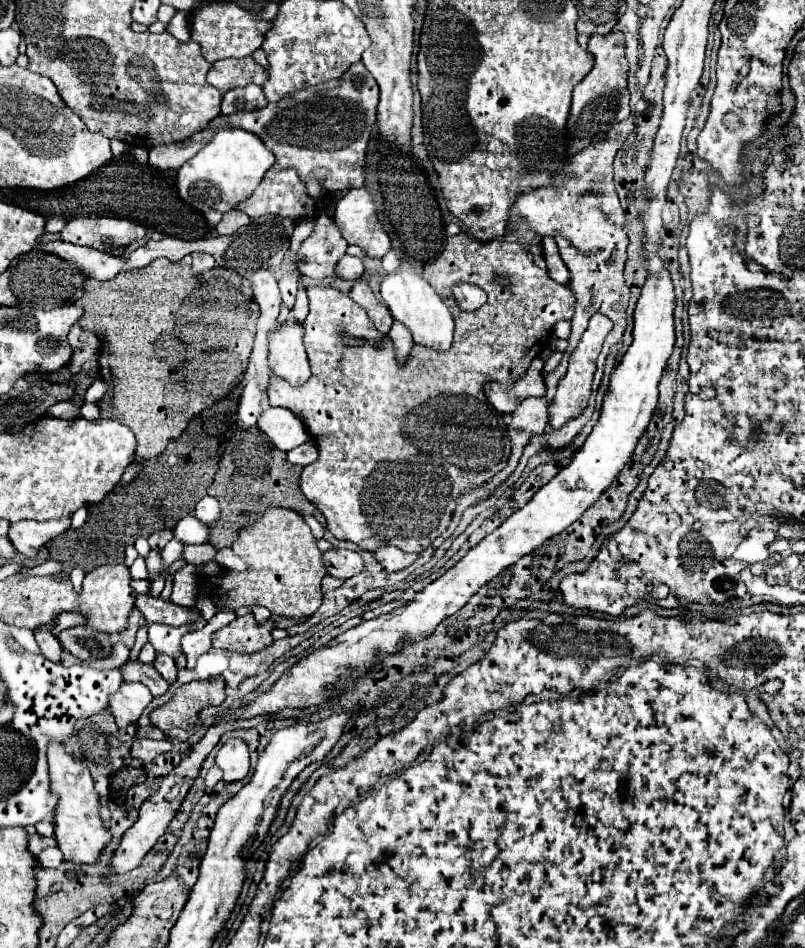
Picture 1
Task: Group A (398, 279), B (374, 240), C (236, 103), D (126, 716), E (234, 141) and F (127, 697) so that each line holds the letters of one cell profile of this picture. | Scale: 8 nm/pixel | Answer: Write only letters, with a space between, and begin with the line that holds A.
A
B
C
D F
E

